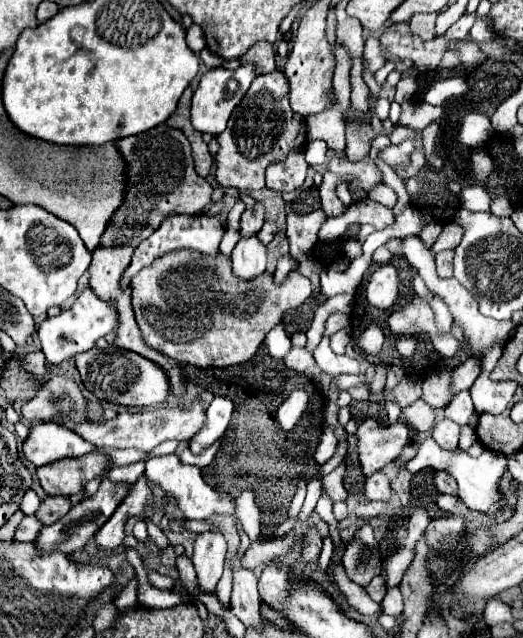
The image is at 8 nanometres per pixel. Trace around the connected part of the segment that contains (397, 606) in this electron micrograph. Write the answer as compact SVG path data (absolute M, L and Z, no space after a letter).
M389 588L387 594L385 594L385 598L383 598L383 602L381 602L381 606L383 606L383 612L385 612L385 614L399 616L399 614L403 612L403 608L405 608L403 596L401 596L399 588Z

